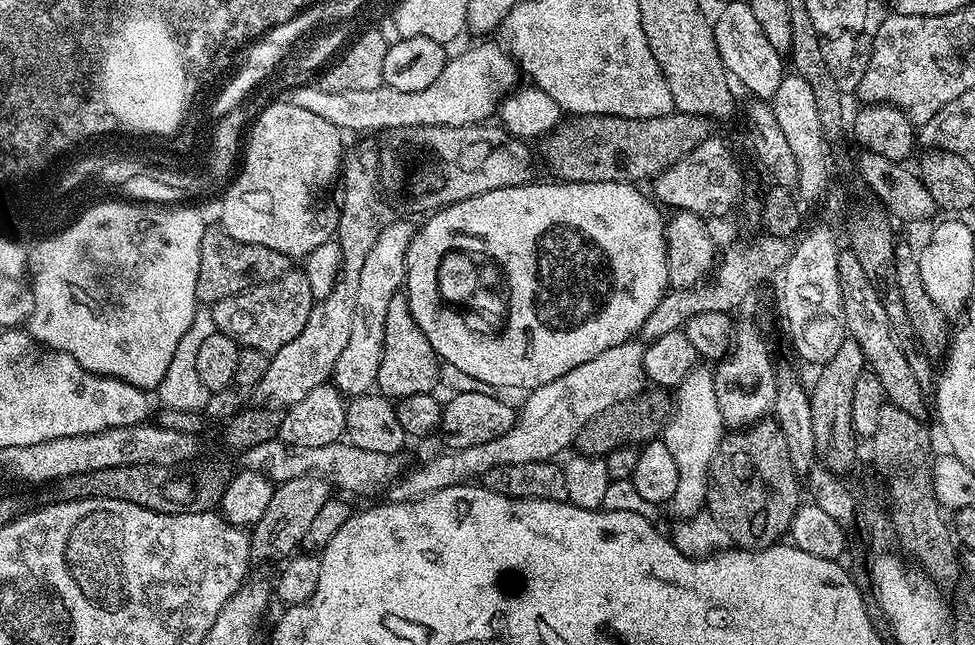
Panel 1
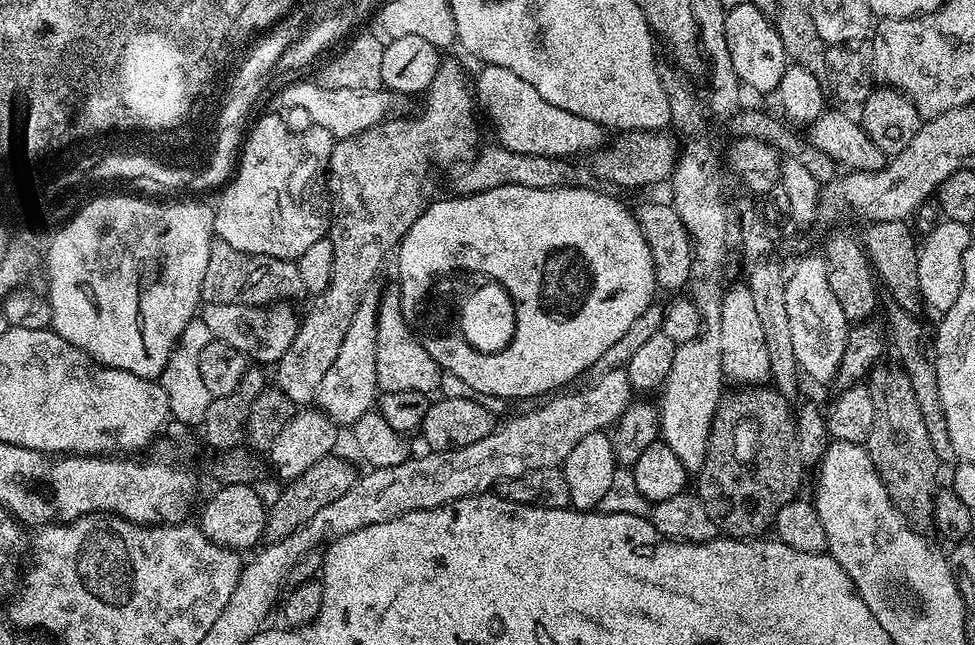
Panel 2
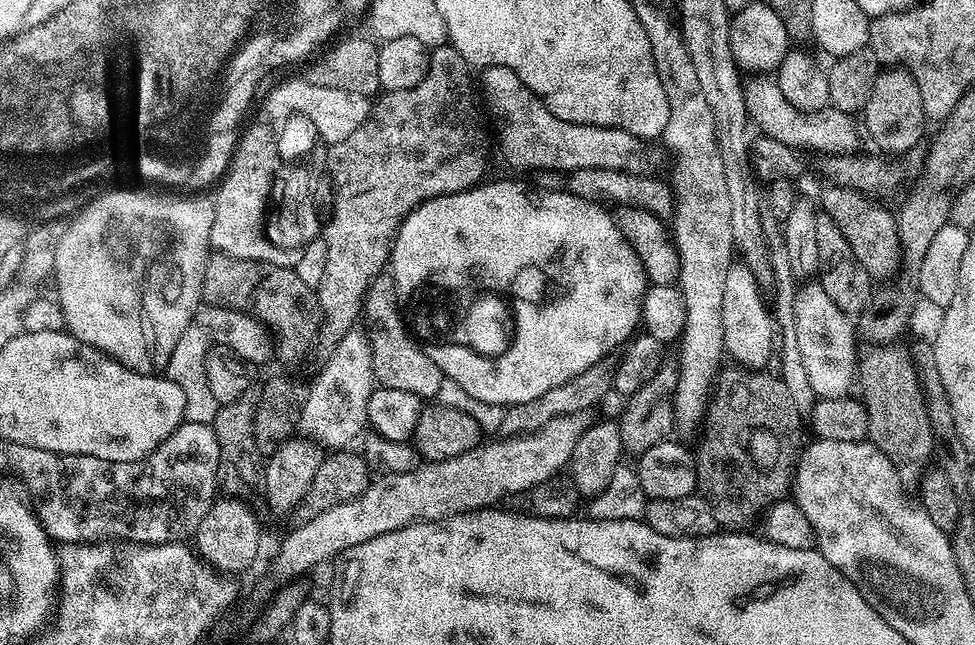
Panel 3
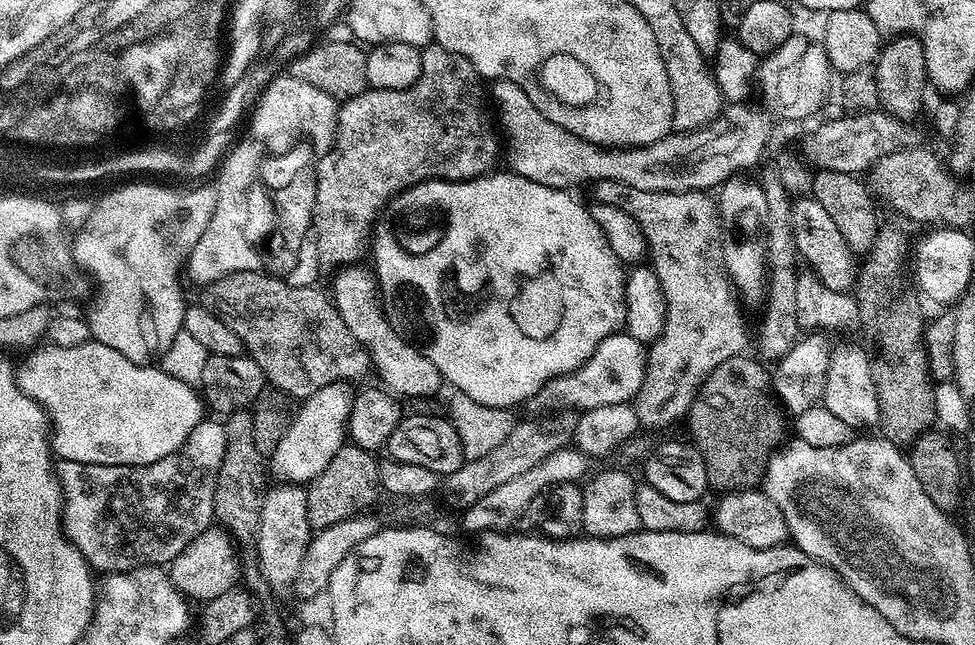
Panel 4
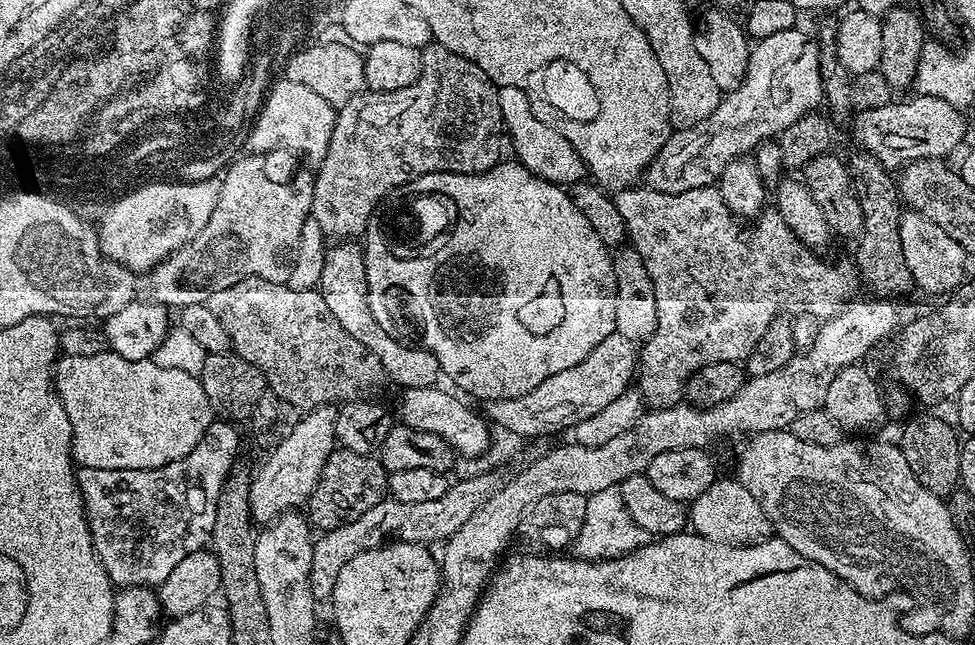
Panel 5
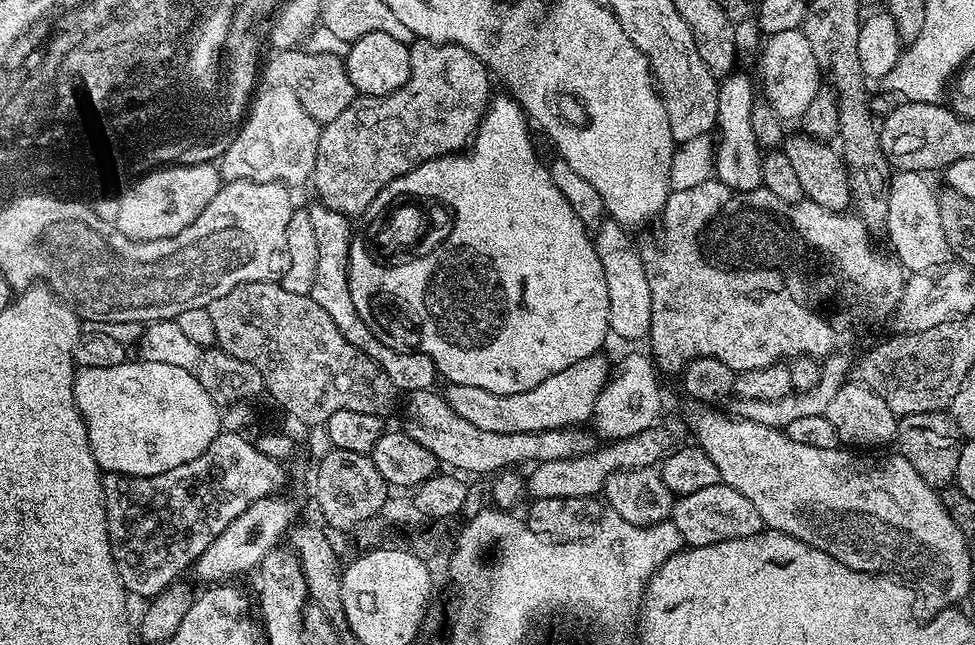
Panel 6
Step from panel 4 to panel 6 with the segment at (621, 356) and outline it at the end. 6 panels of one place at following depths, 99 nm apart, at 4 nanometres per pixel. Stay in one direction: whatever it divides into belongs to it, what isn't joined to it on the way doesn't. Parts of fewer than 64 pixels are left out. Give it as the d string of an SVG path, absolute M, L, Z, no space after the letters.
M604 354L582 358L558 374L550 374L546 382L538 382L534 390L522 394L490 394L490 390L481 390L479 386L448 384L443 389L444 401L458 414L466 418L478 430L490 430L493 434L526 434L555 428L580 426L593 419L600 392L608 385L610 364Z

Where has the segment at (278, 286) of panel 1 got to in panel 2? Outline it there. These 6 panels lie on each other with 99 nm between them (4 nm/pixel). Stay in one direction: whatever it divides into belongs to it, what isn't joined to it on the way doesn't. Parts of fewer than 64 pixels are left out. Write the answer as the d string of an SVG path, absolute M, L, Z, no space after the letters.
M284 302L258 307L236 303L212 303L201 307L200 317L208 325L213 339L226 342L253 363L272 366L286 354L290 343L297 336L300 318L291 308L291 305Z

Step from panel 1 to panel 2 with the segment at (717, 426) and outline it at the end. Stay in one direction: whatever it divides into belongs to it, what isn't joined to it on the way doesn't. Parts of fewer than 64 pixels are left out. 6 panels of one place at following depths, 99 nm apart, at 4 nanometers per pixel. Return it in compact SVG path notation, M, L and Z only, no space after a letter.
M705 331L695 339L677 347L674 366L662 385L664 397L658 400L660 409L660 436L664 444L682 458L682 466L689 474L699 473L708 449L708 435L712 432L712 419L722 399L720 384L725 383L722 370L720 333Z

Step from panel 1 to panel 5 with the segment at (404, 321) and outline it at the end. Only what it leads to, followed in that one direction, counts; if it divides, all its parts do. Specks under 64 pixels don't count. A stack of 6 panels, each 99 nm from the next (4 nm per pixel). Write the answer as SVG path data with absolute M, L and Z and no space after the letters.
M336 242L331 245L326 254L326 262L322 266L322 278L318 290L322 298L326 298L326 306L342 322L346 334L358 338L378 362L382 362L384 373L394 385L400 384L405 388L431 388L441 379L440 363L434 354L423 346L407 348L403 339L386 334L378 322L374 322L374 314L370 314L370 302L368 301L368 279L366 278L366 266L361 245L356 242Z

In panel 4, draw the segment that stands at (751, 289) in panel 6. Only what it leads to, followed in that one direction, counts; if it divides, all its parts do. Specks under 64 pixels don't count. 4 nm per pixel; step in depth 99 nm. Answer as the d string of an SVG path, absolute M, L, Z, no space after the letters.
M597 180L591 185L590 192L595 203L618 206L623 212L630 214L634 222L638 222L642 234L648 240L650 267L658 274L658 282L662 282L664 296L668 299L664 329L647 349L646 374L634 401L636 423L641 429L668 428L675 420L683 421L687 417L696 392L703 386L704 379L712 373L714 366L722 366L726 358L741 355L745 351L744 343L748 340L744 333L744 316L739 308L741 305L729 281L719 271L708 272L707 252L712 244L712 231L716 228L718 208L713 197L712 200L708 197L711 195L707 191L655 192L637 190L634 186L626 186L626 182Z

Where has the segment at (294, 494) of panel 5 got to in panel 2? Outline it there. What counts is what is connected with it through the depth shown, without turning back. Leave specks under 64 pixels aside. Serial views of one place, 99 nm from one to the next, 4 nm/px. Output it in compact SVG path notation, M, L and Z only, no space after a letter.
M369 290L360 299L354 318L350 318L350 330L346 330L346 338L342 338L342 346L338 350L338 358L334 358L334 366L326 370L326 378L322 378L322 386L318 393L319 407L337 426L351 426L362 414L373 411L378 400L376 382L376 351L378 350L378 310L380 296Z

